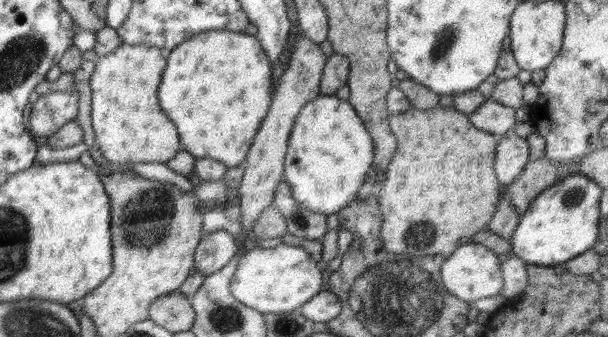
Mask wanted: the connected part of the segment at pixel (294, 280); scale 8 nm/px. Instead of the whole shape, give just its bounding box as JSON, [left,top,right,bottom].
[230,241,323,314]

